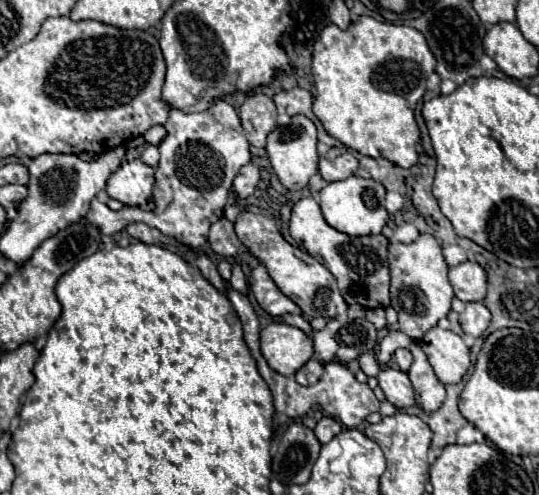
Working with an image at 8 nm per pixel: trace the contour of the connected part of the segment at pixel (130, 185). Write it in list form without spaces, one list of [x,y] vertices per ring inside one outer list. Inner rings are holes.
[[[128,159],[120,165],[116,173],[108,179],[106,193],[124,205],[144,207],[148,205],[154,191],[154,167],[146,165],[142,159]]]

